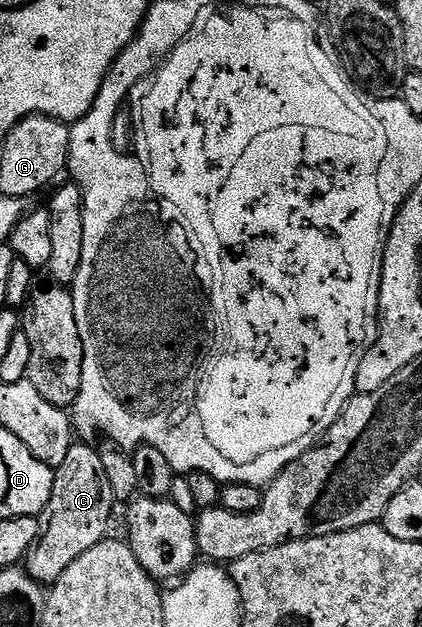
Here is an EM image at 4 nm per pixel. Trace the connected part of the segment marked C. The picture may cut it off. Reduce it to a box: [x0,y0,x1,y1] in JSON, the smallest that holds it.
[25,443,117,583]

